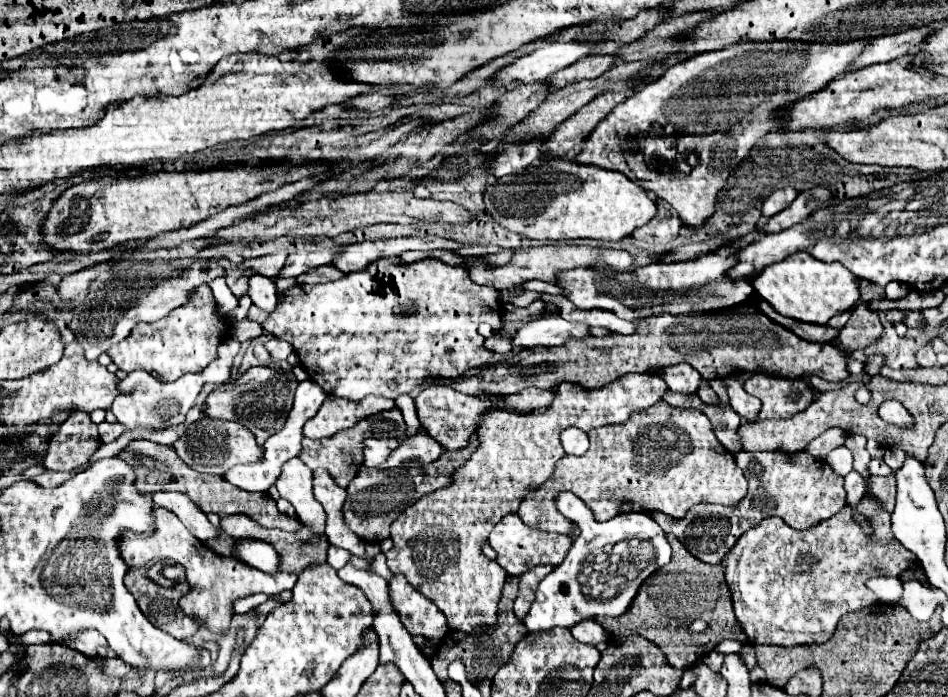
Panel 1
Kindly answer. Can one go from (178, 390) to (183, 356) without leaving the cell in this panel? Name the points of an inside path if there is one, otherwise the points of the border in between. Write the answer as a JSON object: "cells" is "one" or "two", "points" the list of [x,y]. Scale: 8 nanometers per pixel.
{"cells":"two","points":[[157,378],[163,383],[170,383],[176,381],[185,373],[202,373],[209,363],[219,358],[218,348],[229,338]]}

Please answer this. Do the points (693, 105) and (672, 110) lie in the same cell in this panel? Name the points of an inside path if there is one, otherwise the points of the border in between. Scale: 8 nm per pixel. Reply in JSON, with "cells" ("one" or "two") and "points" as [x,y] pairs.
{"cells":"one","points":[[682,108]]}

